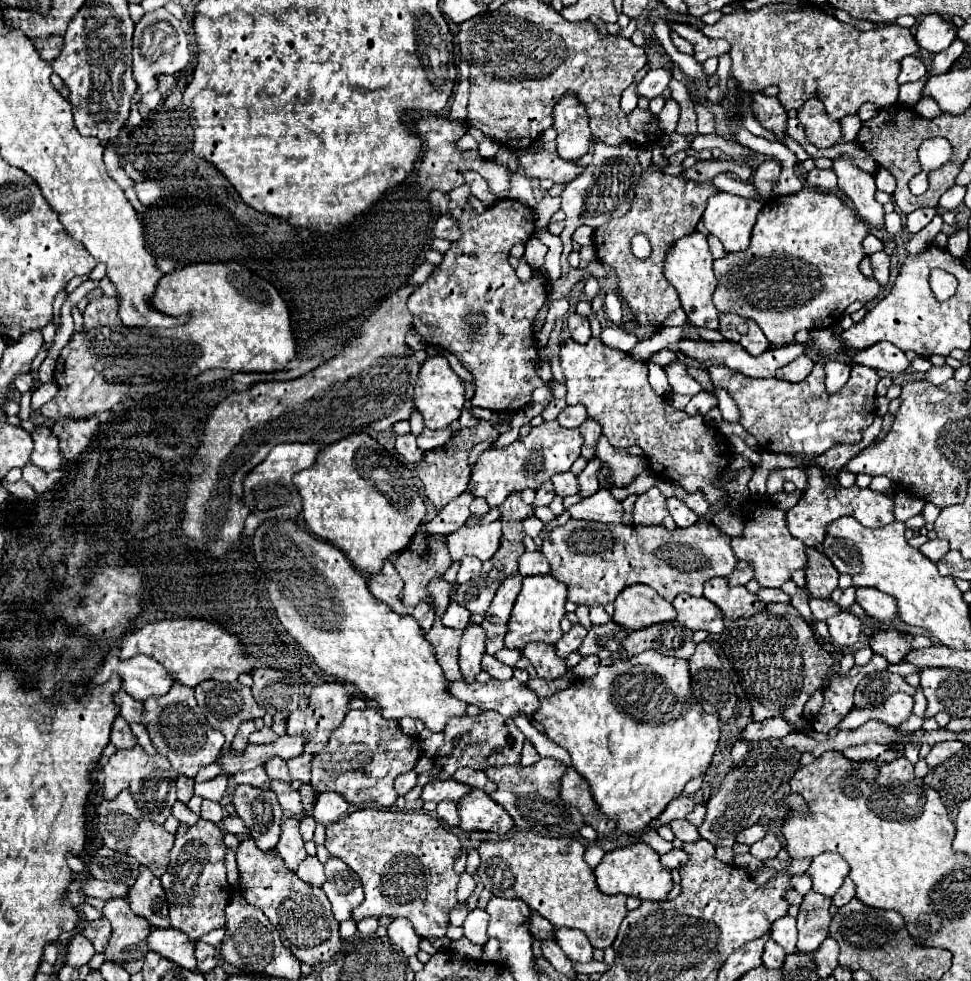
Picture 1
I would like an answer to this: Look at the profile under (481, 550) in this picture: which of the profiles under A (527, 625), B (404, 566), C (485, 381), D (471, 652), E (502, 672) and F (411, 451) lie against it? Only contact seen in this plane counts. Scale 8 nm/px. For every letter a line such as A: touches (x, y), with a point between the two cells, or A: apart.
A: apart
B: touches (446, 551)
C: apart
D: apart
E: apart
F: apart

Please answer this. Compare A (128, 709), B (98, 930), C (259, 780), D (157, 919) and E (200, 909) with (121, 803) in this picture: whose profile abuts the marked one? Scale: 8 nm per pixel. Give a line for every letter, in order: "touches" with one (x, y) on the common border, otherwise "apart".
A: apart
B: apart
C: apart
D: touches (151, 871)
E: touches (169, 855)

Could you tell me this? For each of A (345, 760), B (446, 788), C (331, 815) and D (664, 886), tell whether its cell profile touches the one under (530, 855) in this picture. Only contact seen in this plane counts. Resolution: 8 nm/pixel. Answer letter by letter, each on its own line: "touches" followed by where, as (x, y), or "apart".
A: apart
B: apart
C: apart
D: touches (602, 890)

